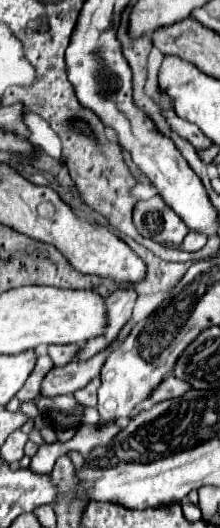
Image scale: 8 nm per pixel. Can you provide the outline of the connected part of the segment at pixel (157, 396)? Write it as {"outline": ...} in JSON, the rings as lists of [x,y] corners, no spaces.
{"outline":[[[168,375],[156,389],[154,393],[150,395],[150,401],[152,403],[158,403],[162,399],[174,399],[174,397],[182,397],[186,391],[190,391],[192,385],[184,379],[178,379],[174,375]]]}

